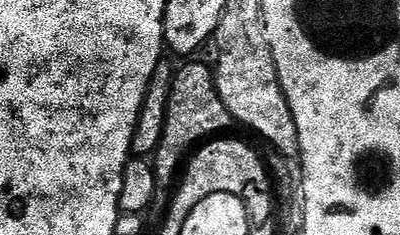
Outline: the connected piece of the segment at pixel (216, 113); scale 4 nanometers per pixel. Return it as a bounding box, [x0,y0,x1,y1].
[153,65,233,194]

